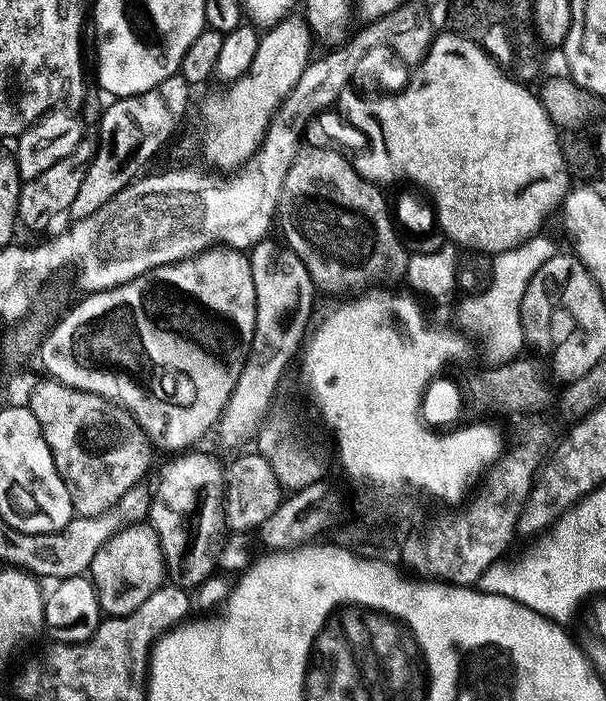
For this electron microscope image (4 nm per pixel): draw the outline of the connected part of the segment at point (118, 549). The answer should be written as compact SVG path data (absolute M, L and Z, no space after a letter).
M125 523L94 555L90 579L100 599L101 613L108 616L130 614L165 583L164 548L160 545L159 534L149 524Z

